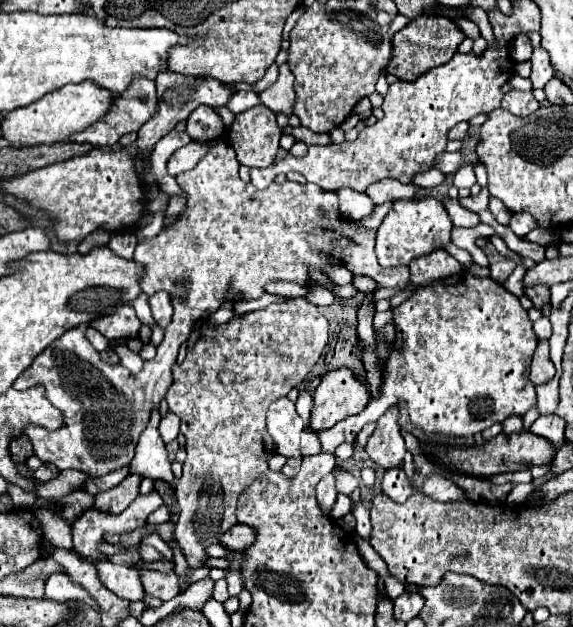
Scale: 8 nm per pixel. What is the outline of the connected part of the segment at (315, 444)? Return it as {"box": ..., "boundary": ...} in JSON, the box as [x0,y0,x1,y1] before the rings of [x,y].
{"box":[301,430,319,454],"boundary":[[[305,430],[301,434],[301,454],[303,450],[309,450],[309,454],[317,454],[319,452],[319,440],[313,436],[311,430]]]}

